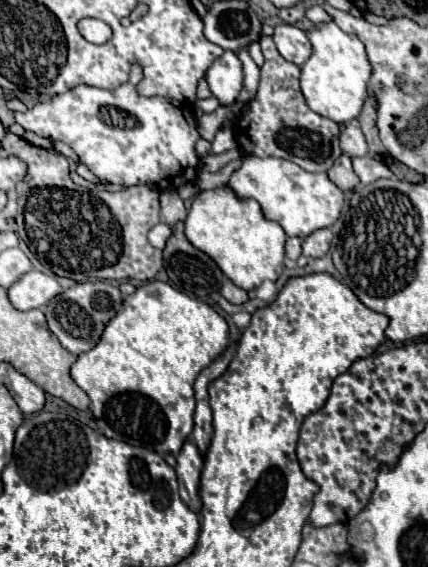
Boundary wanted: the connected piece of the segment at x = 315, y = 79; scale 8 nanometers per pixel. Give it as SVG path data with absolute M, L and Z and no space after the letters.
M334 22L316 24L316 28L308 30L306 34L312 42L312 56L302 64L300 76L300 86L306 104L314 112L338 124L358 118L370 80L370 62L366 58L364 44L356 36L342 32Z

